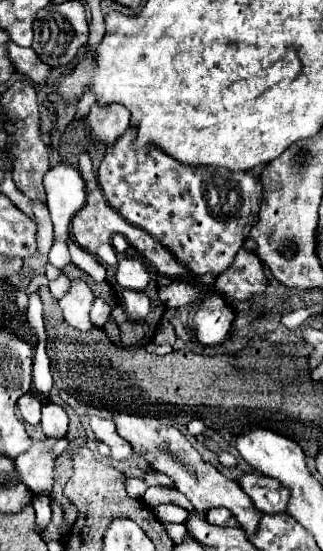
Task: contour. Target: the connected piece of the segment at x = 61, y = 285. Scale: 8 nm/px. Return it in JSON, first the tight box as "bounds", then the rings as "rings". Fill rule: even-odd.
{"bounds":[49,272,69,300],"rings":[[[61,272],[55,280],[49,282],[49,290],[51,290],[51,294],[53,294],[57,300],[67,292],[67,288],[69,288],[69,278],[67,278],[63,272]]]}

